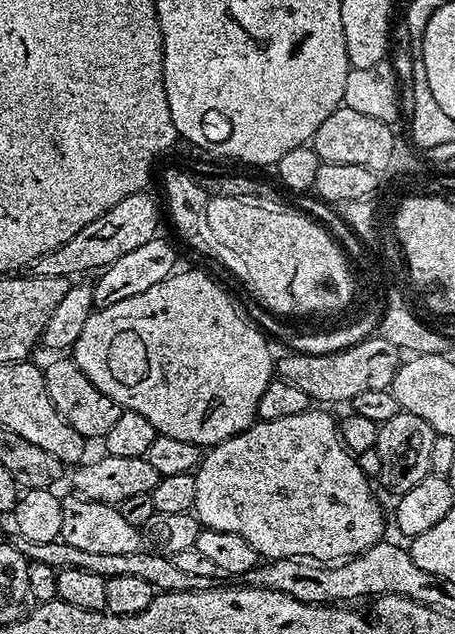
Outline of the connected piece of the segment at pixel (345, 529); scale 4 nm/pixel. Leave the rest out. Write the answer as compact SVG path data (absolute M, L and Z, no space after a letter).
M310 408L298 416L284 416L282 420L270 420L269 422L257 420L247 430L211 447L201 457L200 464L194 471L196 483L194 484L192 510L201 527L214 532L232 532L237 536L242 536L252 545L254 552L258 552L261 559L264 560L273 558L307 558L313 562L339 564L347 559L358 557L362 552L366 552L366 548L381 542L385 537L384 510L380 507L380 502L376 499L376 494L372 491L372 486L368 483L368 478L364 475L363 468L356 463L359 462L357 455L344 447L337 419L335 417L332 419L324 410L327 409Z

